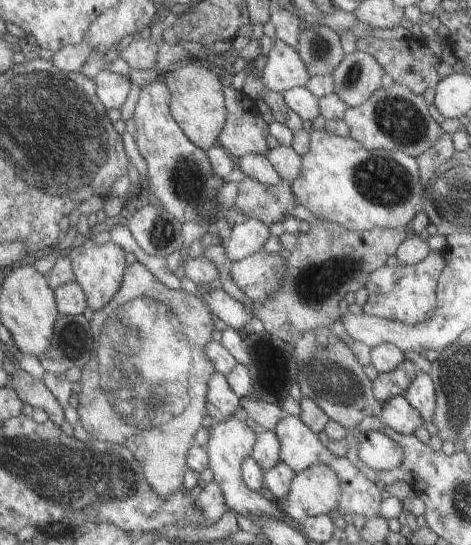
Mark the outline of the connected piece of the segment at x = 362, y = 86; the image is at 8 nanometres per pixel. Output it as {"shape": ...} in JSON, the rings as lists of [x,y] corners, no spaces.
{"shape":[[[355,50],[353,53],[345,54],[341,63],[332,71],[334,81],[334,93],[344,101],[348,107],[361,105],[369,99],[369,96],[381,87],[381,77],[386,71],[381,64],[368,53]]]}

